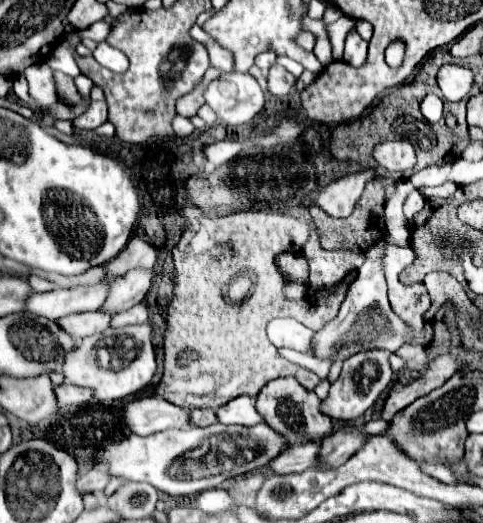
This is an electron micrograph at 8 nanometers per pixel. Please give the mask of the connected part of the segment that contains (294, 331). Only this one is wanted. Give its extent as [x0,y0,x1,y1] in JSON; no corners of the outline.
[268,318,314,354]

